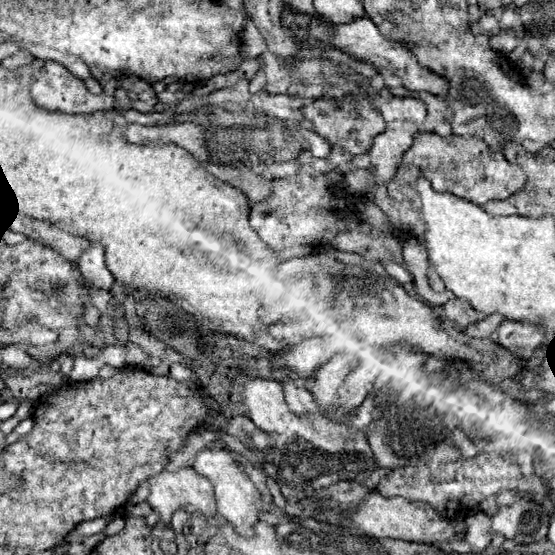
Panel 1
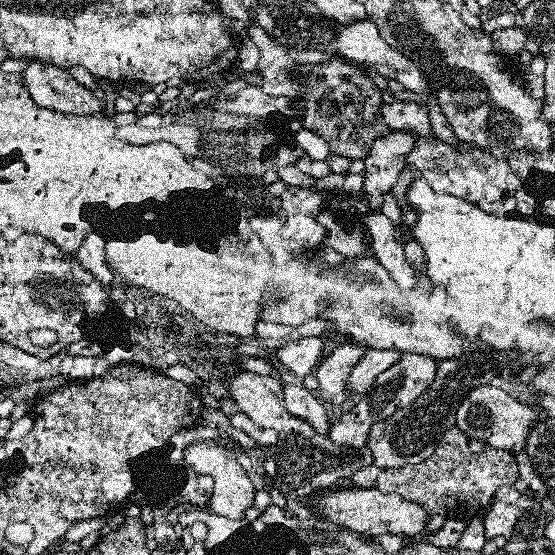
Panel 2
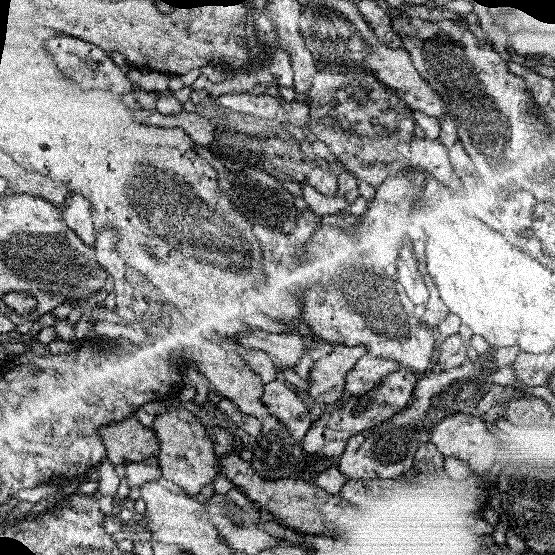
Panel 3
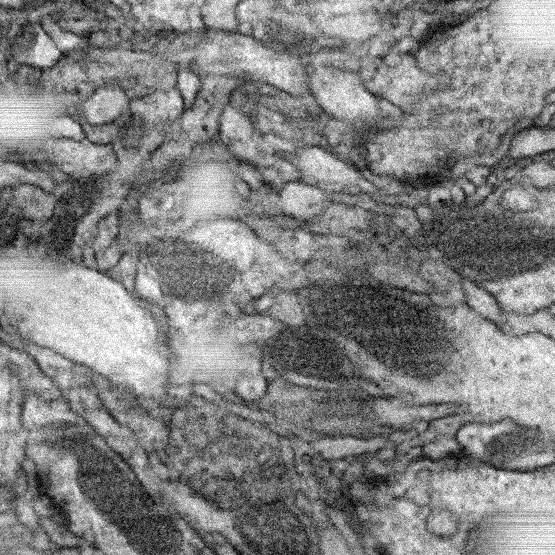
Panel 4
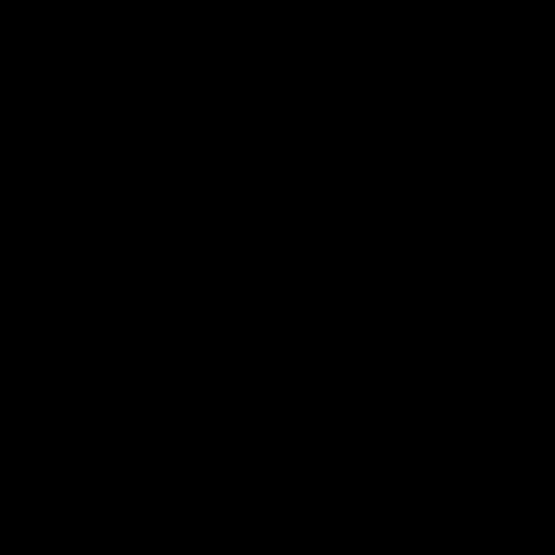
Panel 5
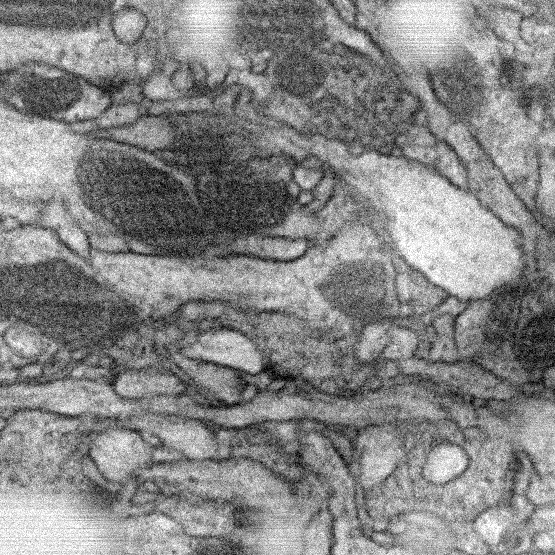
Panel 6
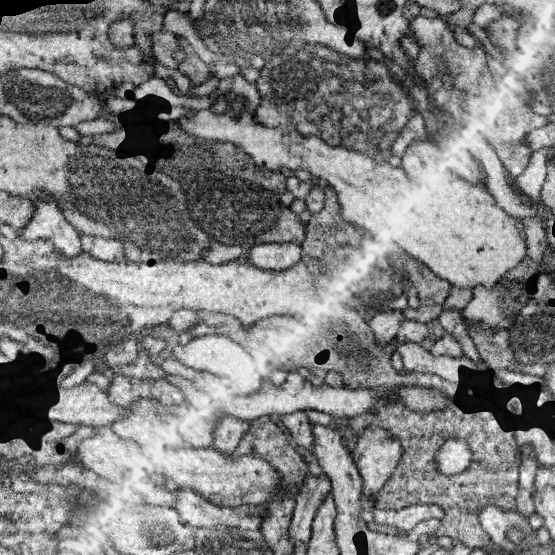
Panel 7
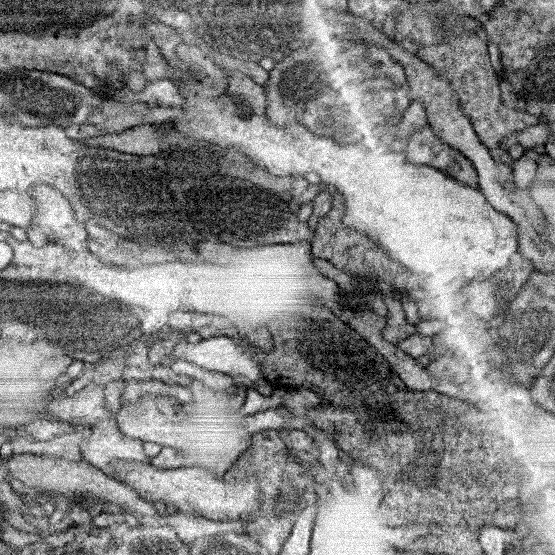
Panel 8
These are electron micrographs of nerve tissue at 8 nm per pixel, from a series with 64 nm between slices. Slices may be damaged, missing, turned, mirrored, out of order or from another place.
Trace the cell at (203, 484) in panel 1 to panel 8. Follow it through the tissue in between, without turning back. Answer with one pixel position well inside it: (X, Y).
(106, 443)

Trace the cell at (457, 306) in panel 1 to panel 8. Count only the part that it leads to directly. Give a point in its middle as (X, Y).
(447, 367)

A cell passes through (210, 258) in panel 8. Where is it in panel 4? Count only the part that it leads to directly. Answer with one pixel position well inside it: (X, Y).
(287, 309)

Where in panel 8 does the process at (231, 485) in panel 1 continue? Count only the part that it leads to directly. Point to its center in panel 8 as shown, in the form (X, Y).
(156, 418)

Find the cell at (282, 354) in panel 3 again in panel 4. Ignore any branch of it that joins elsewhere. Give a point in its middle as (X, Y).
(296, 200)

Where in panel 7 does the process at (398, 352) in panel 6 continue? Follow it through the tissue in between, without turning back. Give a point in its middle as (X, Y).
(412, 331)

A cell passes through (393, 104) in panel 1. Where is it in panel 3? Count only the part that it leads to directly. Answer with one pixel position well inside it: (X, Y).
(430, 156)

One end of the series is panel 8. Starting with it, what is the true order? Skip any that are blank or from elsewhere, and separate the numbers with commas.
8, 7, 6, 4, 3, 2, 1

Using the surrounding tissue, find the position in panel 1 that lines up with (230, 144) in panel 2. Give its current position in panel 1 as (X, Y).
(228, 142)

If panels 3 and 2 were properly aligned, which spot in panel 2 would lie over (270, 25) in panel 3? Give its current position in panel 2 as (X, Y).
(230, 21)

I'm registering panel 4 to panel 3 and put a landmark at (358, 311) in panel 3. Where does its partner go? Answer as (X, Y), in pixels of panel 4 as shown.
(199, 256)

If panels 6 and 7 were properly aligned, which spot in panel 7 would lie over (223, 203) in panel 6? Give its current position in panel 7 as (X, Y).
(217, 210)

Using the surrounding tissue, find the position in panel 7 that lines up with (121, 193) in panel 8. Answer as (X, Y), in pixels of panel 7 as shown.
(111, 191)

